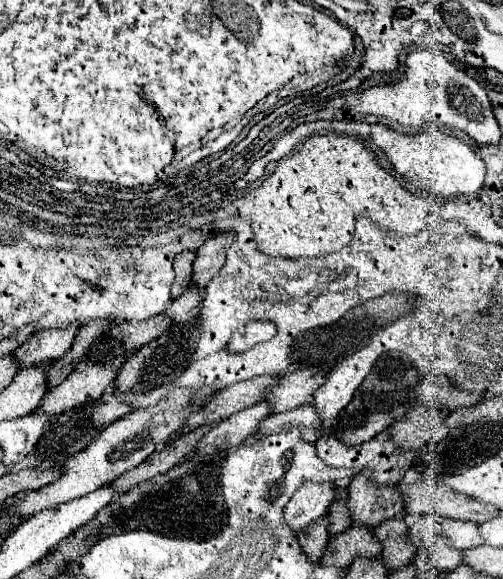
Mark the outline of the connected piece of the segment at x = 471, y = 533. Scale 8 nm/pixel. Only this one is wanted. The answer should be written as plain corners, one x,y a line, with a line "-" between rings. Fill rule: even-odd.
444,520
442,522
444,532
450,536
452,544
466,550
484,544
482,536
478,534
478,524
476,522
462,522
462,520

